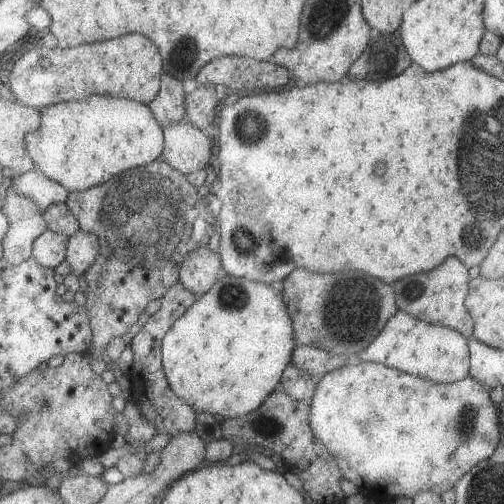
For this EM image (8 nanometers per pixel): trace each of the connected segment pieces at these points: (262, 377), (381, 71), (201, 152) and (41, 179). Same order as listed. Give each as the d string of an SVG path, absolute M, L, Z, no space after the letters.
M223 273L212 285L212 288L206 291L206 294L198 296L197 301L190 306L184 316L174 322L169 332L164 336L162 343L163 369L174 394L189 404L196 412L202 411L211 415L221 414L224 419L237 419L255 411L265 401L265 398L272 394L272 391L279 389L284 369L291 362L295 346L293 320L281 293L276 294L266 283L252 282L245 278L239 279Z
M399 31L374 33L367 50L349 68L348 77L367 81L382 81L402 74L412 64Z
M184 119L180 122L172 123L163 129L163 133L165 145L162 158L168 162L172 168L184 174L184 176L214 165L214 161L210 158L210 156L212 156L212 139L196 125L193 125L190 120Z
M37 168L29 173L13 177L13 187L23 195L37 201L45 212L58 203L68 203L71 195L61 182L52 180L42 169Z

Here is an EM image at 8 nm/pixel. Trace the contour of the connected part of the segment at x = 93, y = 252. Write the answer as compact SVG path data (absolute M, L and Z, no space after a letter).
M78 231L69 244L67 261L70 263L72 274L76 276L84 275L85 272L97 260L101 253L100 240L96 235Z

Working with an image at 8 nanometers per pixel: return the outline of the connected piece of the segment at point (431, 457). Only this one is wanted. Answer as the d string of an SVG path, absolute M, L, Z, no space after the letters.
M362 361L358 365L344 365L327 372L317 381L313 399L310 401L309 425L314 436L326 446L330 454L340 467L344 479L353 482L358 486L371 502L388 501L393 498L414 498L419 492L430 491L441 495L443 492L454 488L456 481L462 478L472 466L480 460L490 458L502 440L500 432L499 409L496 409L494 402L490 399L490 389L479 380L470 376L453 383L435 383L405 372L386 366L374 361Z

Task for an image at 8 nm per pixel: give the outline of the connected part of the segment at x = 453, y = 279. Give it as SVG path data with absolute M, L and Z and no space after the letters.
M450 256L431 271L398 279L393 284L397 307L400 311L407 312L418 320L456 329L462 336L470 339L475 322L465 307L465 300L469 293L469 282L471 281L468 269L458 258Z

